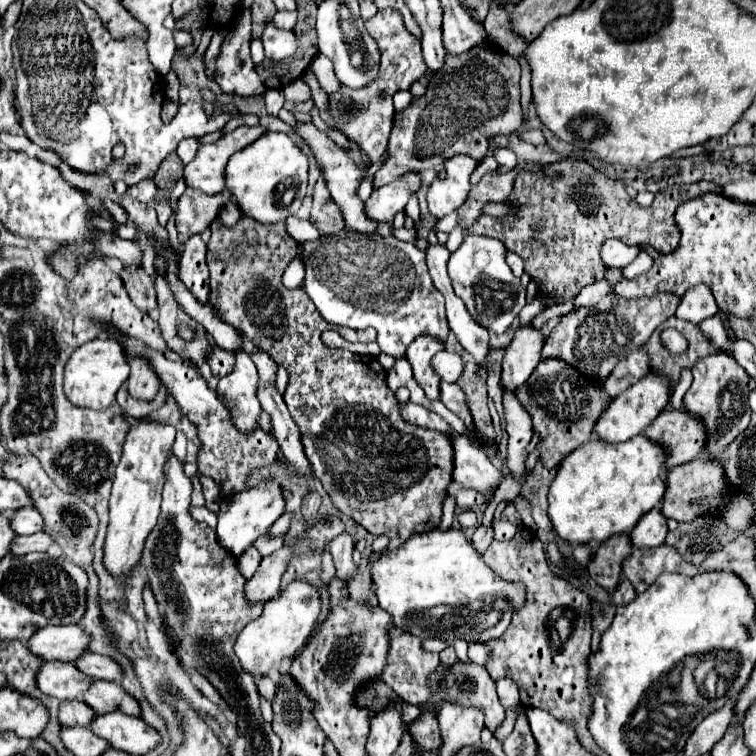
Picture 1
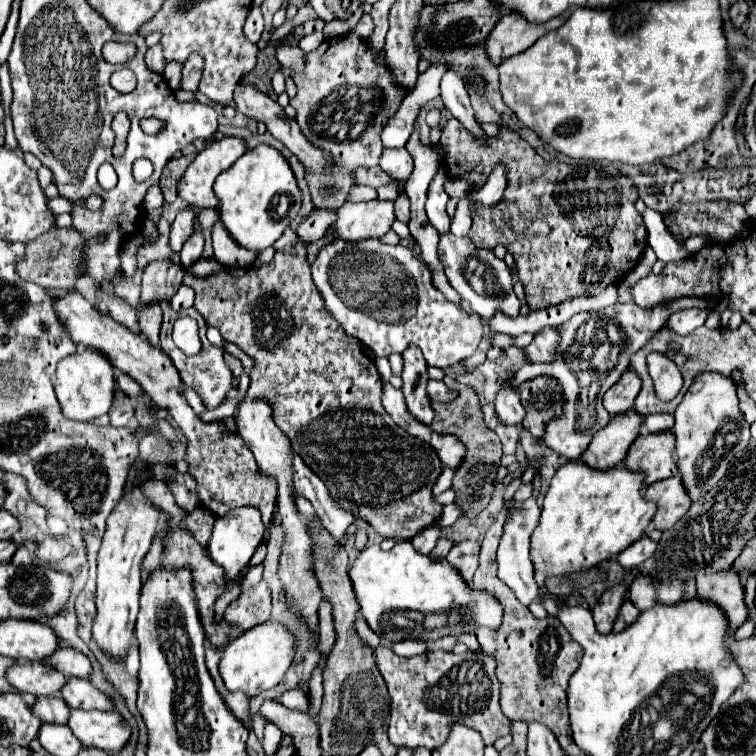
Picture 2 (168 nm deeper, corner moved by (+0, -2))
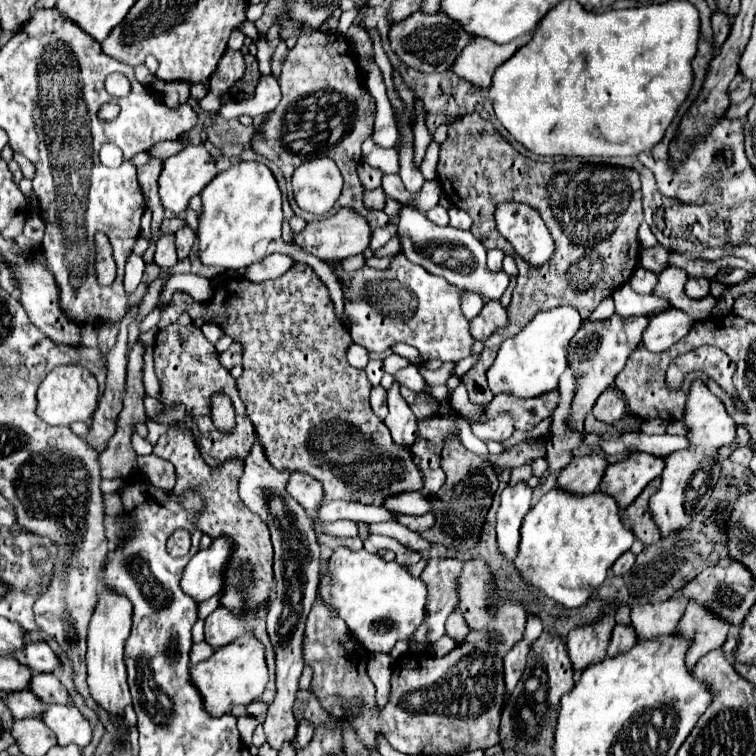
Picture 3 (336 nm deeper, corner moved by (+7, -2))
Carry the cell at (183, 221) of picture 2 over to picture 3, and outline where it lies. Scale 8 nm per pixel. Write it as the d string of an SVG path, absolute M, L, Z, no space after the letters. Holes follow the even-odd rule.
M164 234L156 242L156 254L154 254L154 264L160 268L172 268L178 262L176 256L176 246L174 246L174 236Z

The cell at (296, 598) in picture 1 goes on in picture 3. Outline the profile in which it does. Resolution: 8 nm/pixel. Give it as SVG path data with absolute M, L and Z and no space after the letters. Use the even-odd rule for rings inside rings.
M252 638L248 644L240 646L236 642L218 648L206 662L190 668L190 680L202 696L204 710L218 718L228 714L234 706L246 706L258 700L268 684L268 666L264 660L264 646Z

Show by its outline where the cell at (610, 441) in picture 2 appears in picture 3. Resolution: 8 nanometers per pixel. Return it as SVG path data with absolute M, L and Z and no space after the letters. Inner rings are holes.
M590 454L572 458L572 462L558 474L556 488L566 490L574 496L586 496L598 490L598 484L606 470L606 454Z

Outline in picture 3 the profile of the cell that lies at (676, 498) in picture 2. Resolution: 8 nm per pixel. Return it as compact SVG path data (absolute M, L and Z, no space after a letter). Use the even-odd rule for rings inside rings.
M654 478L642 492L640 496L622 512L624 518L624 526L628 530L632 530L632 534L646 546L652 546L660 540L656 526L652 524L650 512L648 512L648 498L660 488L660 478Z

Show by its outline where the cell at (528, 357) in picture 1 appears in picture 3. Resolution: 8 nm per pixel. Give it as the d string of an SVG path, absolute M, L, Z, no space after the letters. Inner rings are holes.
M498 416L496 420L486 420L486 422L476 422L472 426L472 432L482 440L482 442L504 442L512 436L512 418L510 416Z

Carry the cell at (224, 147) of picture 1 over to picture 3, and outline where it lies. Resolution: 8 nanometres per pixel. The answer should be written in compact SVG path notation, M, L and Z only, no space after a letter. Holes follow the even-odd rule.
M186 144L178 154L170 156L168 160L164 160L164 168L162 174L158 178L158 194L162 200L162 206L174 214L180 214L182 210L186 210L188 200L194 194L200 194L202 188L216 176L216 166L212 156L208 154L208 150L204 146L194 146L194 144Z

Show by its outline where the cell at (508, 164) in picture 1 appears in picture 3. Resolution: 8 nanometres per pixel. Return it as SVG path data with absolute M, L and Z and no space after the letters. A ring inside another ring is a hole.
M452 206L448 210L448 215L449 225L451 225L452 227L461 230L469 230L471 228L472 219L470 218L470 216L463 210L456 208L456 206Z

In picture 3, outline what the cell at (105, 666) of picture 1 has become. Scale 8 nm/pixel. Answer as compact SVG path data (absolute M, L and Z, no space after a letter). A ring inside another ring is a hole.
M44 640L26 642L22 650L14 652L14 658L34 672L54 672L60 668L60 660Z

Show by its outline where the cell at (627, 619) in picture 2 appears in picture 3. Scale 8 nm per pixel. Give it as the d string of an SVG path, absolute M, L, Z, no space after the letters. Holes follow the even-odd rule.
M616 624L608 645L608 656L614 658L614 656L618 656L618 654L622 654L622 652L632 650L634 644L636 644L636 640L638 640L638 638L636 638L634 628L628 628L628 626L620 626L620 624Z

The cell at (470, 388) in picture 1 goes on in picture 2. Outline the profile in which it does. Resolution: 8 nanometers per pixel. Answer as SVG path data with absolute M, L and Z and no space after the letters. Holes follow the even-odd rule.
M445 376L445 384L457 390L457 398L447 402L447 404L439 404L439 402L431 404L433 410L435 410L435 418L433 418L431 428L435 428L435 432L457 434L463 440L463 444L467 444L467 456L455 472L453 488L457 490L455 502L463 508L463 514L469 516L469 518L475 518L487 506L487 502L493 494L493 480L495 480L495 472L499 468L499 458L501 458L501 440L483 422L483 412L481 412L477 392L471 386L459 384L457 380L453 380L449 376Z

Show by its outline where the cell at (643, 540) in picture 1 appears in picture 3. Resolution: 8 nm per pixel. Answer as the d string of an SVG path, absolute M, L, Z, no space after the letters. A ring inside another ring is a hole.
M626 552L624 556L620 556L620 560L616 560L616 564L612 566L614 576L624 576L634 566L634 560L636 560L636 556L632 552Z

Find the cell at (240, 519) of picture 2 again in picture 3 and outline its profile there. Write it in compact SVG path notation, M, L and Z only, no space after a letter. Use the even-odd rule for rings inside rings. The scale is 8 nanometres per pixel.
M214 540L208 550L194 554L182 574L180 588L196 602L204 602L220 592L220 568L228 556L228 540Z

